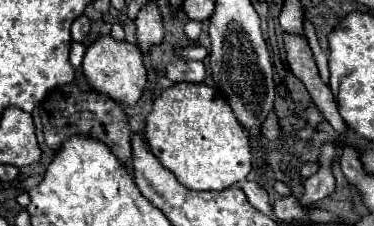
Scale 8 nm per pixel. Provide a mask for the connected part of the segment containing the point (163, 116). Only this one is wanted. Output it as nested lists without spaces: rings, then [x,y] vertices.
[[[181,82],[181,84],[173,84],[171,88],[163,90],[161,96],[153,102],[151,114],[147,116],[145,138],[149,142],[151,152],[157,156],[157,160],[167,170],[171,170],[183,186],[191,190],[225,190],[245,180],[253,168],[251,166],[251,142],[245,130],[235,120],[227,100],[219,96],[219,90],[207,84]]]

